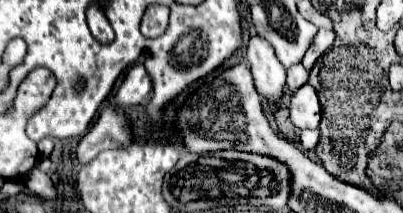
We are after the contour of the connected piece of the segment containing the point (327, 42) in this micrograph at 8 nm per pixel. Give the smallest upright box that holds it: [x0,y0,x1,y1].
[303,29,335,71]

